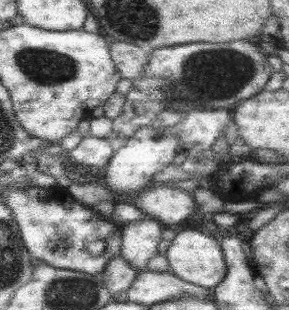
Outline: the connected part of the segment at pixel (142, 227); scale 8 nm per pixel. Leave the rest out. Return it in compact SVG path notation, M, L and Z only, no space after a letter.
M144 217L123 223L120 229L120 257L137 273L146 270L147 261L157 253L157 244L164 226Z

